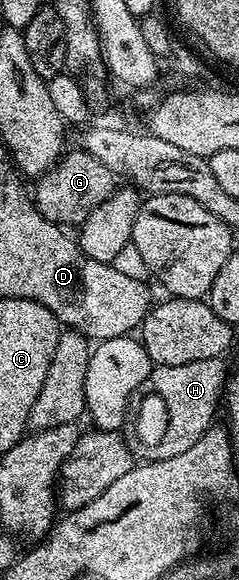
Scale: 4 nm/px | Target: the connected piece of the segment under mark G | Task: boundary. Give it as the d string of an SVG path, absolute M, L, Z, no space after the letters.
M83 150L65 151L56 165L35 181L34 203L50 222L61 226L79 226L90 217L90 212L110 198L118 187L117 177L94 154Z

